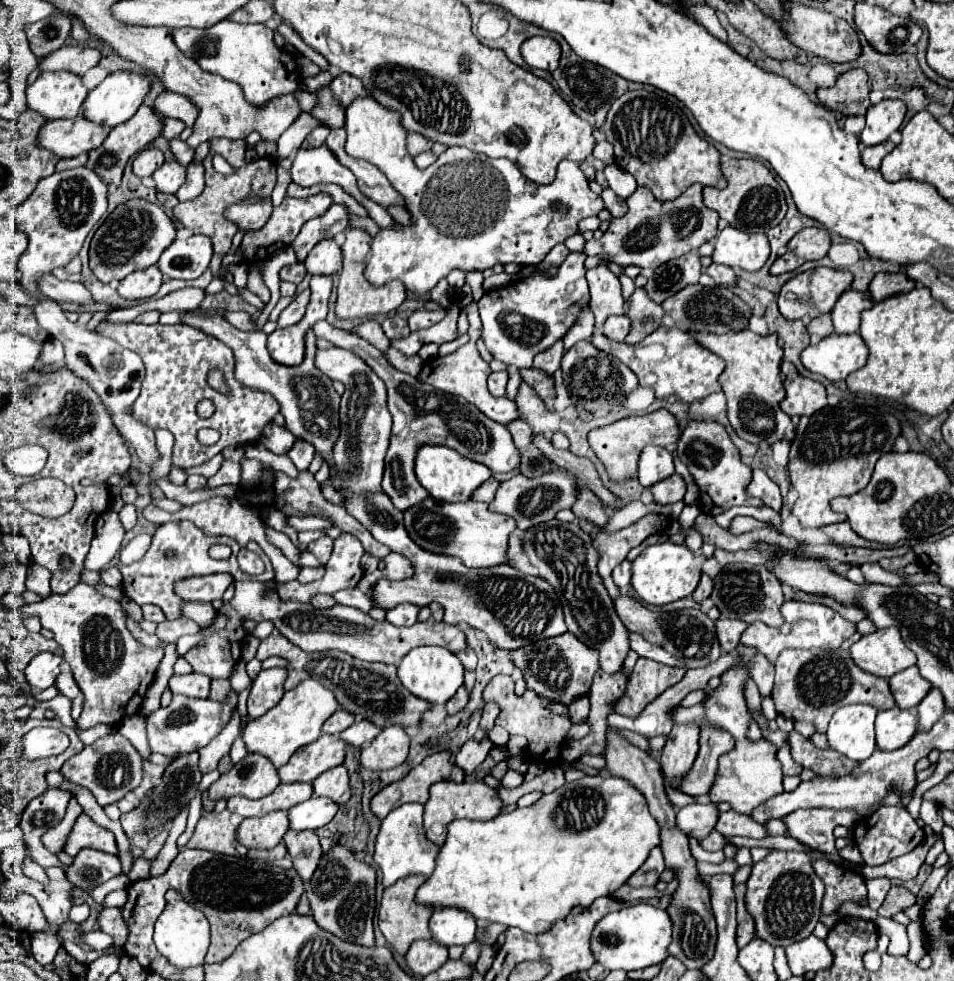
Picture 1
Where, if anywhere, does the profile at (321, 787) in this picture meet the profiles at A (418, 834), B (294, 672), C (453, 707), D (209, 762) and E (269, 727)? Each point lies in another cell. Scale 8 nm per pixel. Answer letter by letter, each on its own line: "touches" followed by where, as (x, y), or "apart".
A: apart
B: apart
C: apart
D: apart
E: apart

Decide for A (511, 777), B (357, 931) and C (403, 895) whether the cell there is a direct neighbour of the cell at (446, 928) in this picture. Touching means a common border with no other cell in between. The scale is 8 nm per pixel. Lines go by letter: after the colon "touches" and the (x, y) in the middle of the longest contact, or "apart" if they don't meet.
A: apart
B: apart
C: touches (428, 923)

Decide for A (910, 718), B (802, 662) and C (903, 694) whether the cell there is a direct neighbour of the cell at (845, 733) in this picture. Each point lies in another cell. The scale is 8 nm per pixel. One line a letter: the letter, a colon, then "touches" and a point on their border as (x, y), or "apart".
A: touches (874, 730)
B: touches (850, 704)
C: apart

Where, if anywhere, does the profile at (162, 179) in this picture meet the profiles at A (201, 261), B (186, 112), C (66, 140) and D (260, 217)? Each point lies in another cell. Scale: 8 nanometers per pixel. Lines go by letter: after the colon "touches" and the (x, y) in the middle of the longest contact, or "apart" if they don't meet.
A: apart
B: apart
C: apart
D: apart

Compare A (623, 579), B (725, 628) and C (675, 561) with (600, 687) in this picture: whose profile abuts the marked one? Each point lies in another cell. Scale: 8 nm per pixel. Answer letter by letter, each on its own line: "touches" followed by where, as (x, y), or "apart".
A: apart
B: apart
C: apart

